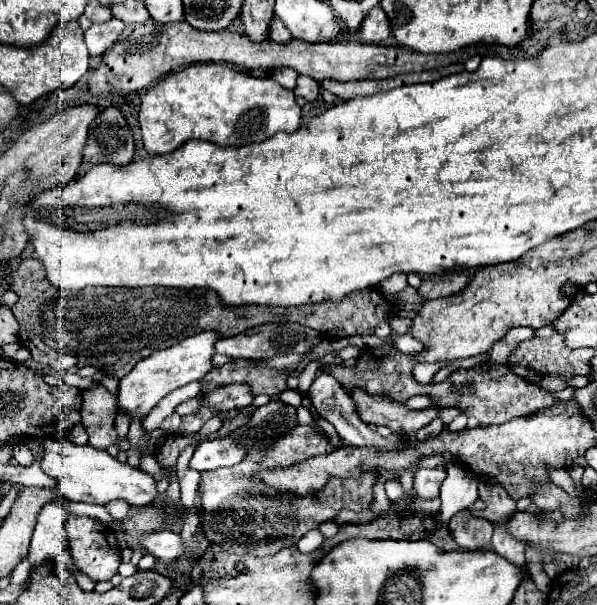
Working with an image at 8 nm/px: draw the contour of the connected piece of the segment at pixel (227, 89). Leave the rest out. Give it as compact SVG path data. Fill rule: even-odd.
M202 63L180 69L180 73L170 73L156 85L152 85L142 97L138 121L142 129L142 141L150 155L164 155L178 149L188 139L204 139L222 147L240 147L248 143L258 143L272 137L278 131L294 133L300 127L302 109L296 103L294 91L282 87L272 77L252 77L248 73L236 71L220 63Z

